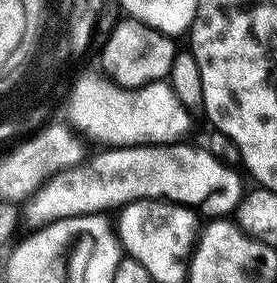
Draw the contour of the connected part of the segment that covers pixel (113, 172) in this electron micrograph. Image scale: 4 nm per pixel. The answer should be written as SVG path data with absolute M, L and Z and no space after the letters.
M175 142L172 145L124 145L121 147L106 147L95 157L87 156L81 165L73 169L65 169L52 175L25 202L26 221L31 230L44 229L54 221L66 221L70 217L88 217L102 215L105 209L121 210L122 206L141 200L163 200L174 204L198 205L210 199L216 205L220 201L221 216L233 214L244 196L242 181L233 166L220 163L218 159L203 146L186 145Z

